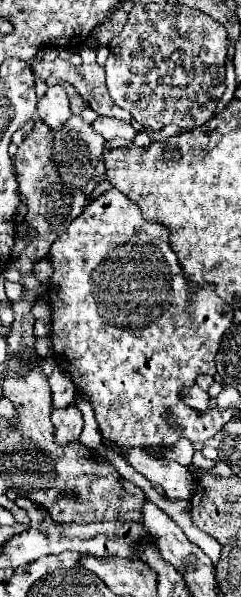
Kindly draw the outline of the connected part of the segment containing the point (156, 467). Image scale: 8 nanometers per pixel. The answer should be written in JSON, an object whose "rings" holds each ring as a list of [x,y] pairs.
{"rings":[[[101,440],[101,446],[107,452],[121,454],[153,486],[163,486],[171,500],[189,500],[191,494],[195,492],[193,474],[179,462],[165,460],[165,458],[153,458],[145,454],[145,450],[141,448],[123,448],[107,440]]]}

